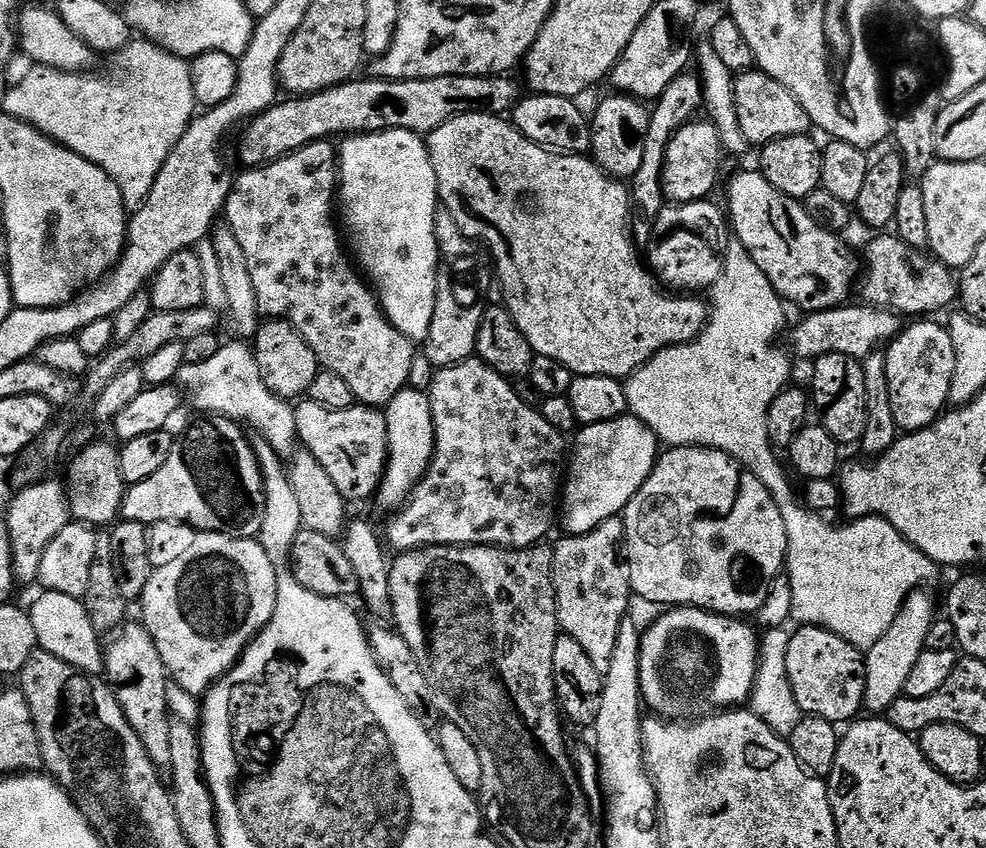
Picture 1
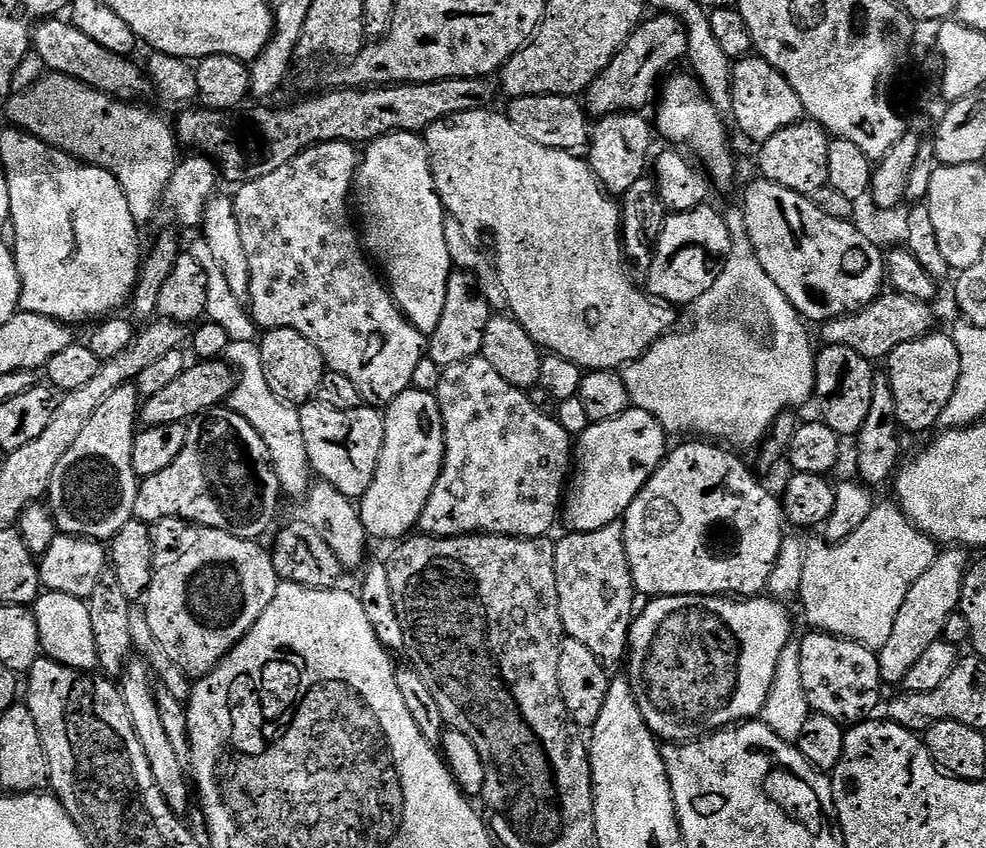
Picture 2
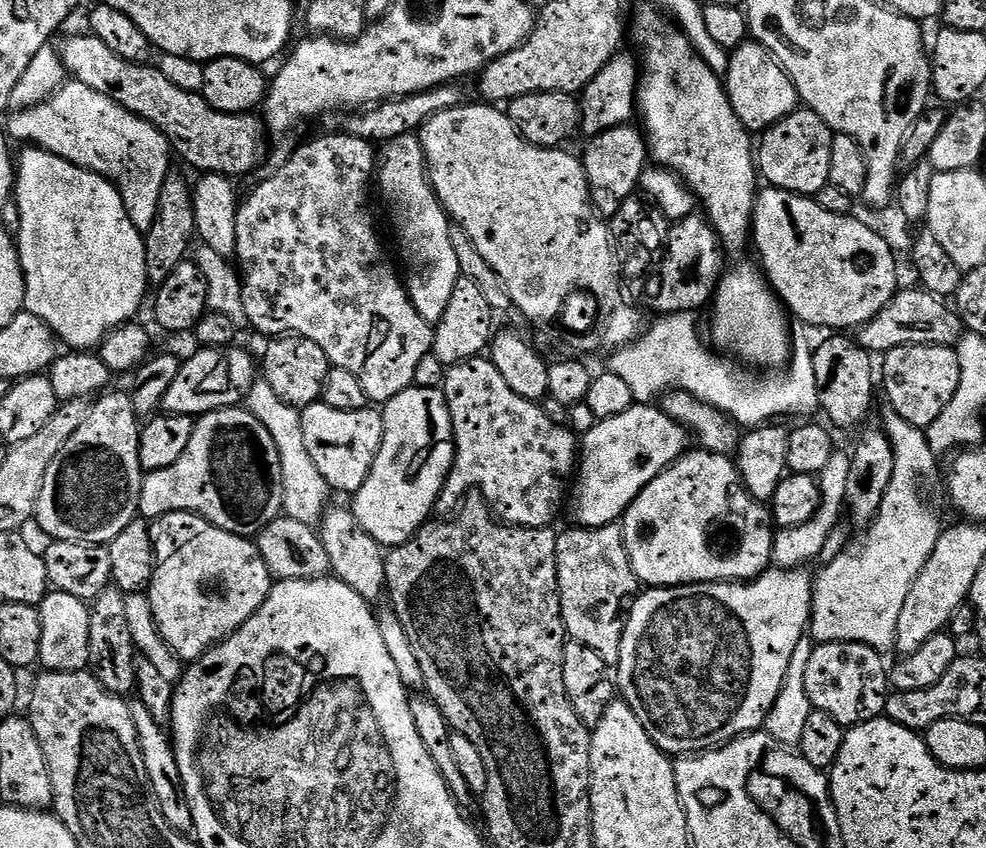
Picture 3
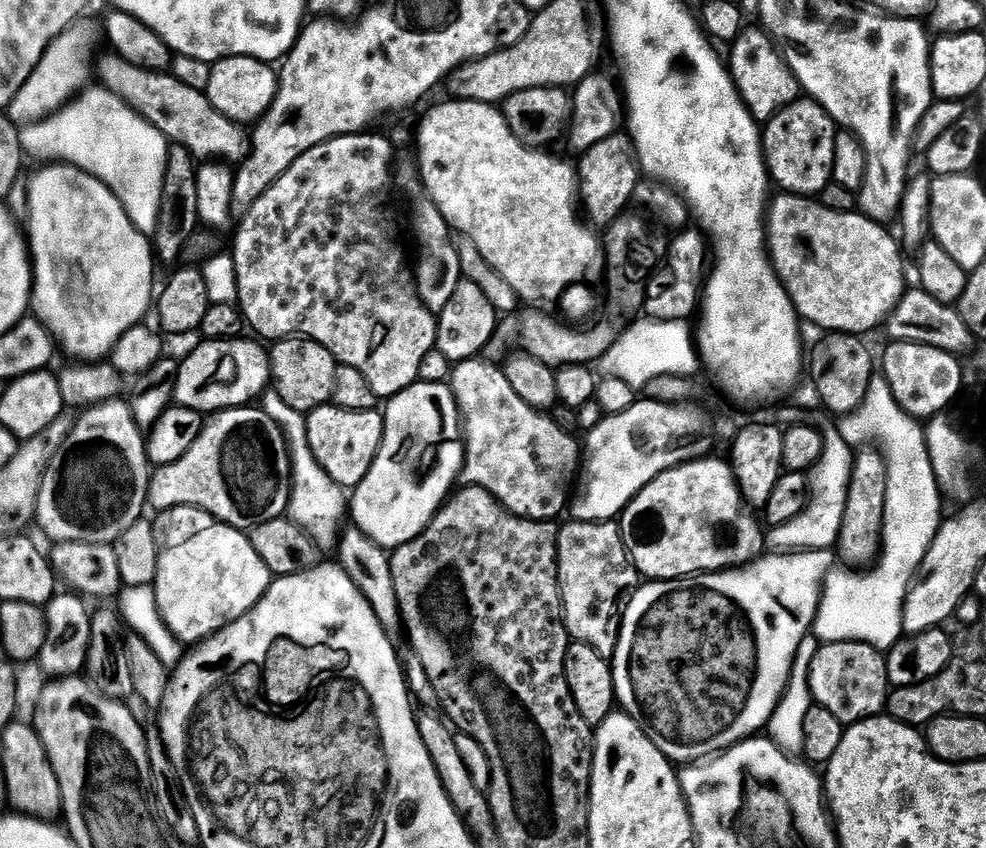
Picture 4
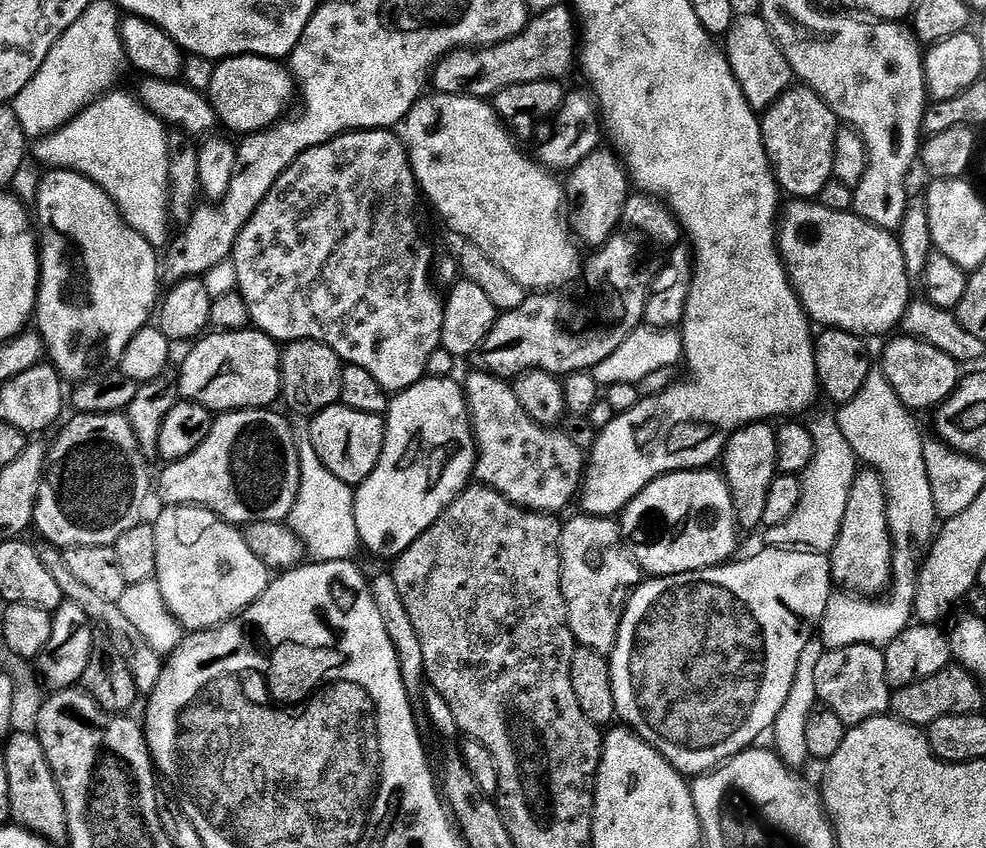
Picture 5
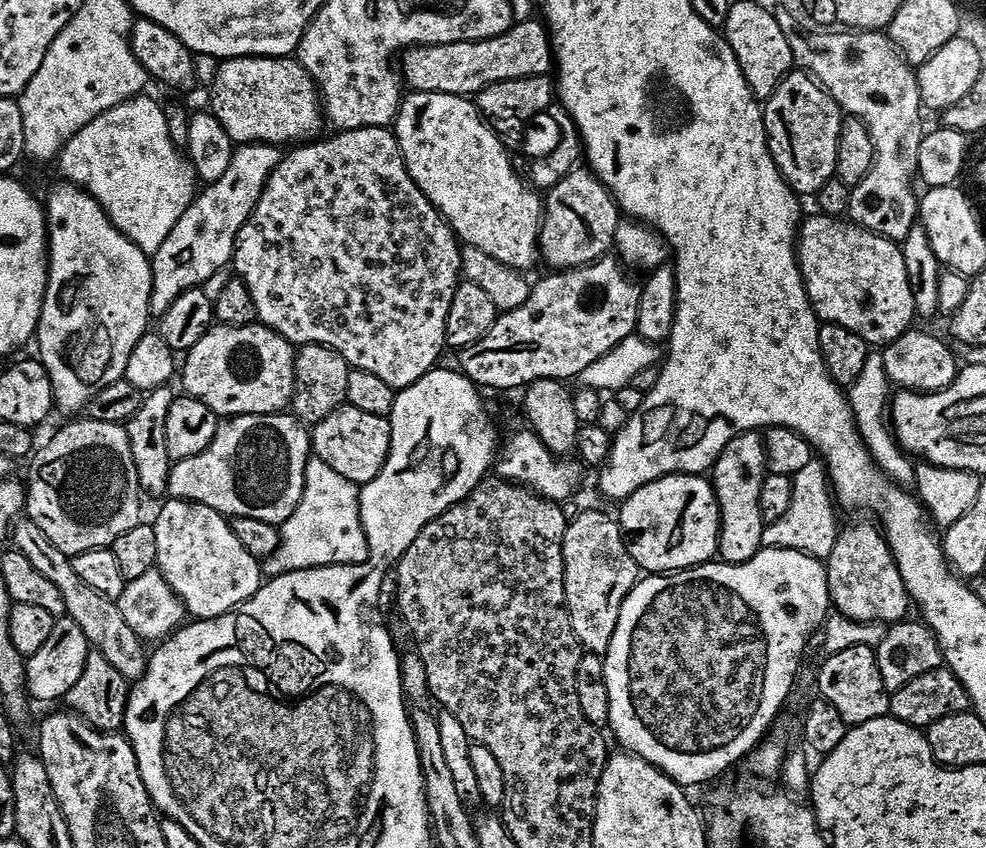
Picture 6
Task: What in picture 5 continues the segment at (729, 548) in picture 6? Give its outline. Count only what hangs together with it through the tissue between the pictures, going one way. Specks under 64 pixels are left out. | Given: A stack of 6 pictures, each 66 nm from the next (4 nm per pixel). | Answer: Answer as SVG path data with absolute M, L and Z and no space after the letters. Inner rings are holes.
M771 423L747 424L727 437L722 448L722 475L732 495L739 527L757 528L762 525L762 509L770 482L778 474L776 467L776 428Z

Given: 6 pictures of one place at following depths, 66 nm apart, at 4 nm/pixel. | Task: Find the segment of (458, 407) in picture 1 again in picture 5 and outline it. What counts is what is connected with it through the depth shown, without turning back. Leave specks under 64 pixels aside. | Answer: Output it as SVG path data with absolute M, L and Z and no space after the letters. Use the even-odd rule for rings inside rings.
M475 371L462 384L478 449L475 479L501 492L519 508L560 514L581 491L586 452L574 446L563 431L534 422L534 418L522 410L522 402L518 402L507 379L494 376L491 372Z

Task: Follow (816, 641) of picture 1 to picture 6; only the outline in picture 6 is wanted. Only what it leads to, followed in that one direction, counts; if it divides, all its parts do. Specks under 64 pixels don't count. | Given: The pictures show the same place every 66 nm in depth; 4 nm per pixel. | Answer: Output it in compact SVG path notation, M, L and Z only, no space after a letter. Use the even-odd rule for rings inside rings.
M851 646L848 650L829 655L826 660L828 661L821 666L820 673L816 676L816 684L820 687L818 696L819 699L830 702L830 706L834 706L838 714L842 714L842 722L855 726L874 722L891 713L892 698L882 682L875 647Z

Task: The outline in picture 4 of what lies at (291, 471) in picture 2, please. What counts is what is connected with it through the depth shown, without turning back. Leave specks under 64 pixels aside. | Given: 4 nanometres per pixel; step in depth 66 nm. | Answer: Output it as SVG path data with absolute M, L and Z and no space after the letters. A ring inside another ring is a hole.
M275 390L266 392L262 398L262 407L274 422L278 422L284 430L288 440L288 451L292 458L292 499L288 502L287 515L296 523L306 535L316 543L317 549L335 549L341 539L340 523L346 520L346 513L350 508L350 500L345 489L340 487L326 470L314 458L308 441L308 422L305 413L290 410L286 402L282 402L280 395Z

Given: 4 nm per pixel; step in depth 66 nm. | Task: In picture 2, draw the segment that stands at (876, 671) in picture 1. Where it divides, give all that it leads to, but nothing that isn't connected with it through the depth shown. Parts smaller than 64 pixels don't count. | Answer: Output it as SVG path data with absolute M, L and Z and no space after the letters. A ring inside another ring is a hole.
M948 546L943 549L935 558L930 566L930 570L926 570L926 574L922 574L922 578L918 578L918 582L914 582L914 586L910 586L910 590L906 594L906 598L902 602L902 610L898 610L898 618L894 618L894 630L890 630L890 638L886 638L886 646L882 646L878 650L880 658L880 679L885 685L899 685L905 678L906 674L910 674L910 670L914 666L914 662L918 662L918 658L922 658L922 654L930 647L935 640L941 639L945 635L944 627L960 606L960 595L962 594L962 586L964 585L964 576L970 567L969 553L959 546Z

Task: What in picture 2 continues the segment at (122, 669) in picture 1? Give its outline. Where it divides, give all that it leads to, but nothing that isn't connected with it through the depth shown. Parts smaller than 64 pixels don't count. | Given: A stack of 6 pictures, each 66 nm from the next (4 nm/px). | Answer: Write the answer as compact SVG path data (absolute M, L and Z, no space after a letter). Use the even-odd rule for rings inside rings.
M144 658L129 660L124 672L118 677L118 687L122 694L122 702L126 702L126 714L130 714L130 722L134 726L134 734L138 734L138 742L142 742L142 750L146 754L146 762L150 762L150 770L154 770L154 782L158 782L158 790L166 798L170 810L174 810L177 816L187 817L188 802L193 791L190 785L189 775L186 773L185 761L178 758L178 753L172 748L170 737L166 735L162 723L162 717L158 714L158 702L156 701L156 684L148 673L149 661Z

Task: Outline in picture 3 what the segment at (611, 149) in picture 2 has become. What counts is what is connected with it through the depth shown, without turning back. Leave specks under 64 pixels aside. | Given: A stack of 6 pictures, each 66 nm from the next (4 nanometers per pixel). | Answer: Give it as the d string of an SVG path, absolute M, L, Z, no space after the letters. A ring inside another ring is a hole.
M625 126L606 130L587 141L588 149L582 155L584 173L588 179L588 190L592 207L601 217L610 218L639 189L640 175L650 160L646 136L639 127Z

